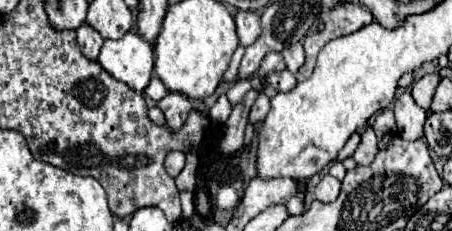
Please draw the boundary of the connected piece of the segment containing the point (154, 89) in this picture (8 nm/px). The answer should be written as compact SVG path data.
M153 74L153 78L151 78L151 82L149 82L149 86L145 88L145 94L149 96L149 98L153 98L155 102L159 102L163 96L165 96L165 86L163 86L163 82Z

